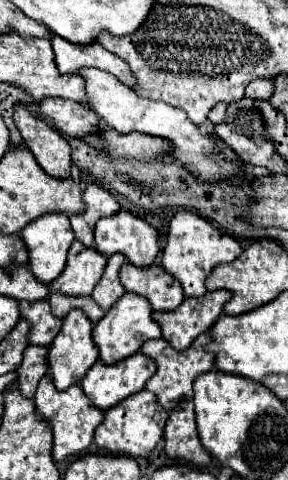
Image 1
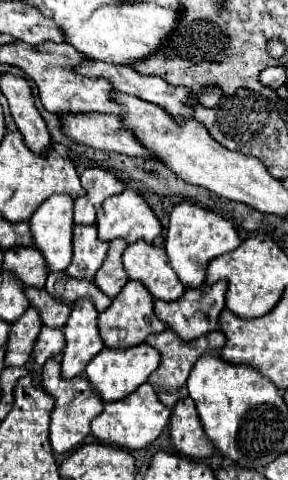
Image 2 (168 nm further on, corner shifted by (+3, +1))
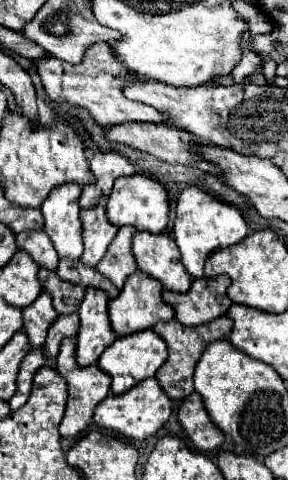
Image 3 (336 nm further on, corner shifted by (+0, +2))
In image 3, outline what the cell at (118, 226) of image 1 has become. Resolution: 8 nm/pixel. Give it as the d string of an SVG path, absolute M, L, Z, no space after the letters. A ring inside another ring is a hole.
M131 175L131 177L119 177L113 185L111 197L107 201L107 217L111 221L111 225L117 227L125 227L131 225L137 231L149 231L149 233L161 233L167 223L169 223L169 201L167 201L167 193L165 189L145 177L145 175Z

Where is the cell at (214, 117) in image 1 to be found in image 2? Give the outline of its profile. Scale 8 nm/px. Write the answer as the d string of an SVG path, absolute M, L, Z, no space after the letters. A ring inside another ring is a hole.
M204 90L204 94L202 94L202 96L198 96L198 100L200 100L206 108L214 108L214 106L218 104L220 96L222 96L222 92L220 92L220 90Z

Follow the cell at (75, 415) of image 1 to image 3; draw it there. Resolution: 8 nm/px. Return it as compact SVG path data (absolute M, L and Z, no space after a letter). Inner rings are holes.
M65 339L61 343L61 349L59 349L59 355L57 355L57 373L61 377L65 377L67 381L67 387L69 387L69 397L67 397L67 409L65 409L65 415L63 415L63 421L59 425L59 433L61 437L65 439L71 439L71 437L77 437L79 433L87 431L87 427L91 425L93 421L93 413L95 413L95 407L109 395L109 387L111 387L111 377L107 373L103 373L97 365L91 365L91 367L85 367L85 369L77 369L75 365L77 361L73 361L73 339Z

